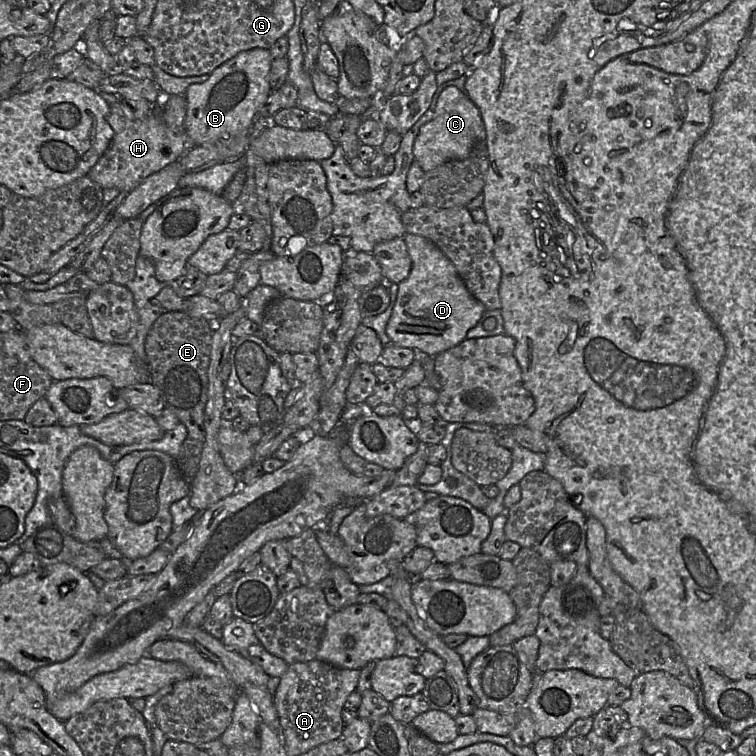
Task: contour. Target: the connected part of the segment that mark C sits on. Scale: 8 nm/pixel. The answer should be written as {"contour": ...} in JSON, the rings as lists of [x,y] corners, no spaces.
{"contour":[[[455,86],[440,94],[432,119],[424,124],[414,141],[413,155],[424,172],[452,160],[466,159],[478,143],[486,142],[486,130],[479,108]]]}

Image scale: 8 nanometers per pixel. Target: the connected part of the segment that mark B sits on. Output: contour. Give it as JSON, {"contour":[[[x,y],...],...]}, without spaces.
{"contour":[[[270,49],[243,51],[217,67],[206,82],[187,88],[184,130],[196,146],[210,145],[237,135],[250,136],[250,128],[271,93],[268,74],[272,60]]]}

